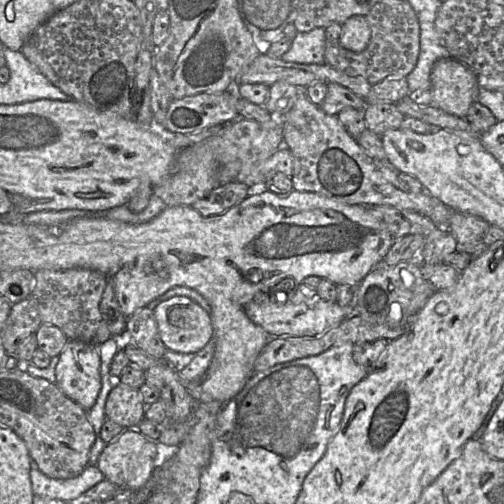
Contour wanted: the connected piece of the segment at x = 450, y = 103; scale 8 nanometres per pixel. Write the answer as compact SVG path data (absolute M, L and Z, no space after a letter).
M448 57L435 62L430 80L431 104L449 114L466 117L469 106L477 100L477 74L464 63Z

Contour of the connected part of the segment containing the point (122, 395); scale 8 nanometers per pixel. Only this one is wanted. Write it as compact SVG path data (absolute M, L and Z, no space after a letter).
M119 383L108 395L105 415L125 429L135 429L144 418L146 407L139 389Z

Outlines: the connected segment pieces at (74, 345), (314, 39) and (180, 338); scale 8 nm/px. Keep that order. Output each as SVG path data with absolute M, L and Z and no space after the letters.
M69 340L56 366L56 385L86 411L95 405L102 388L98 346Z
M318 27L308 32L298 32L292 45L280 58L298 64L325 64L327 43L325 28Z
M187 297L169 298L158 304L153 313L168 350L196 354L214 335L210 314Z

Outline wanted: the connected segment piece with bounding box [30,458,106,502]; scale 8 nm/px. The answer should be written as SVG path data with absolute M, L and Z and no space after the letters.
M32 458L30 478L34 495L66 502L78 502L85 492L106 479L97 466L91 465L88 465L79 476L71 479L50 478L42 473Z

